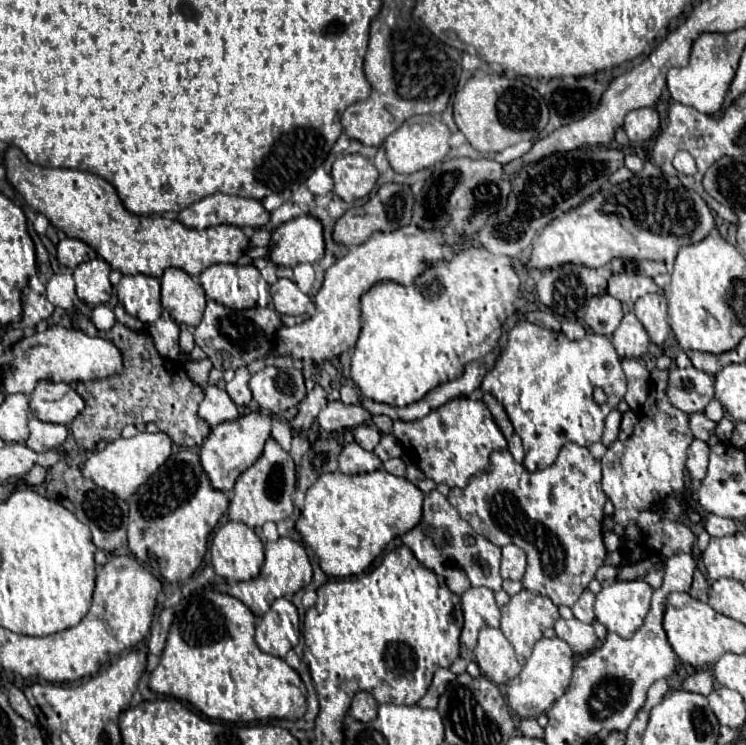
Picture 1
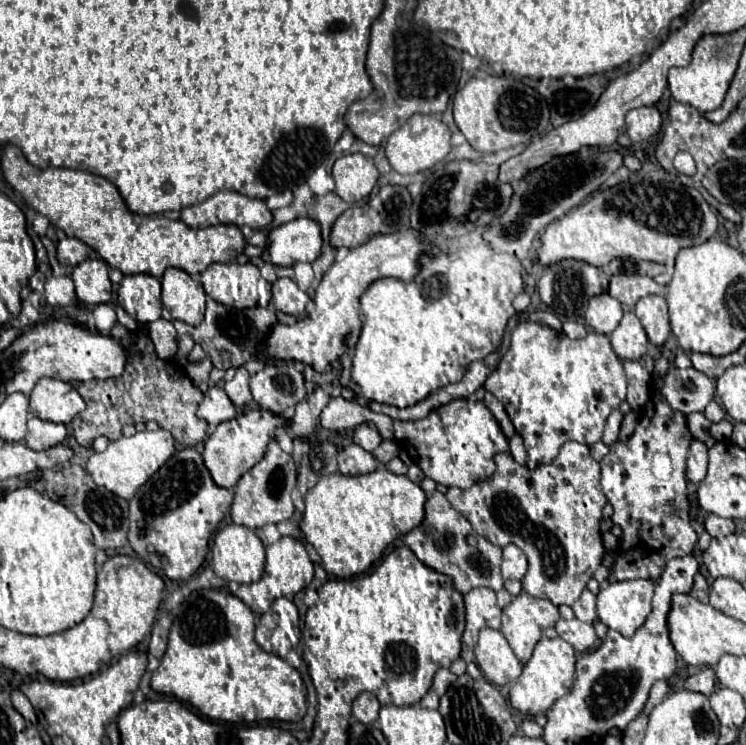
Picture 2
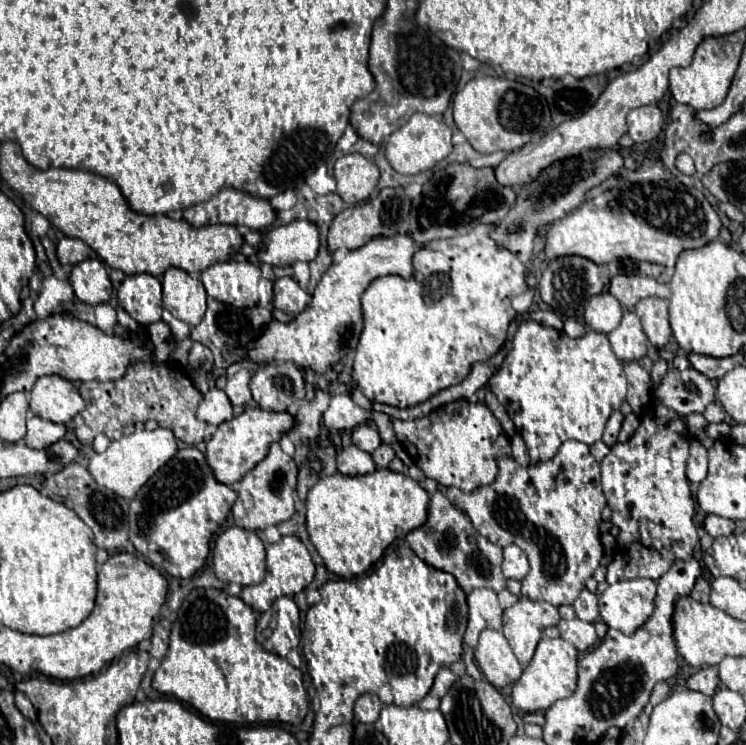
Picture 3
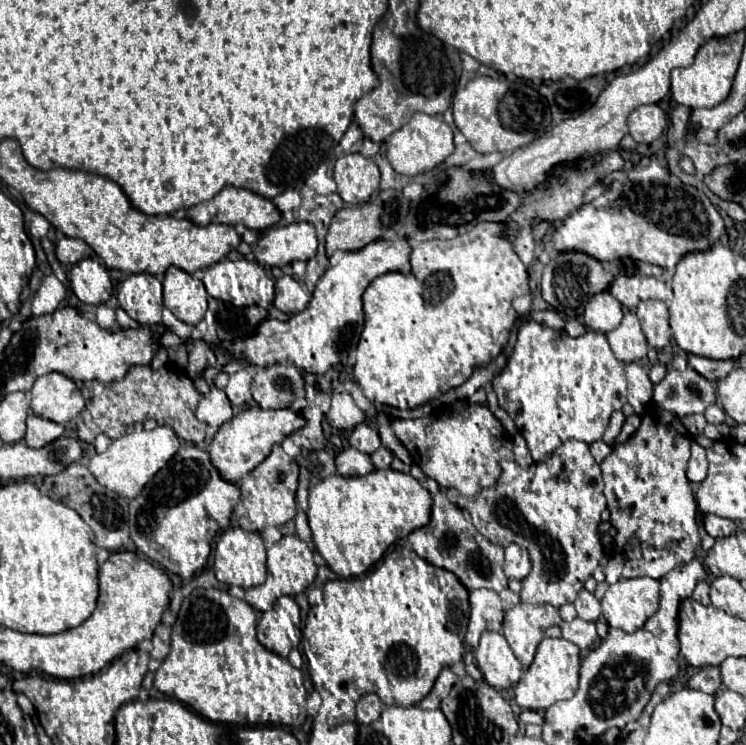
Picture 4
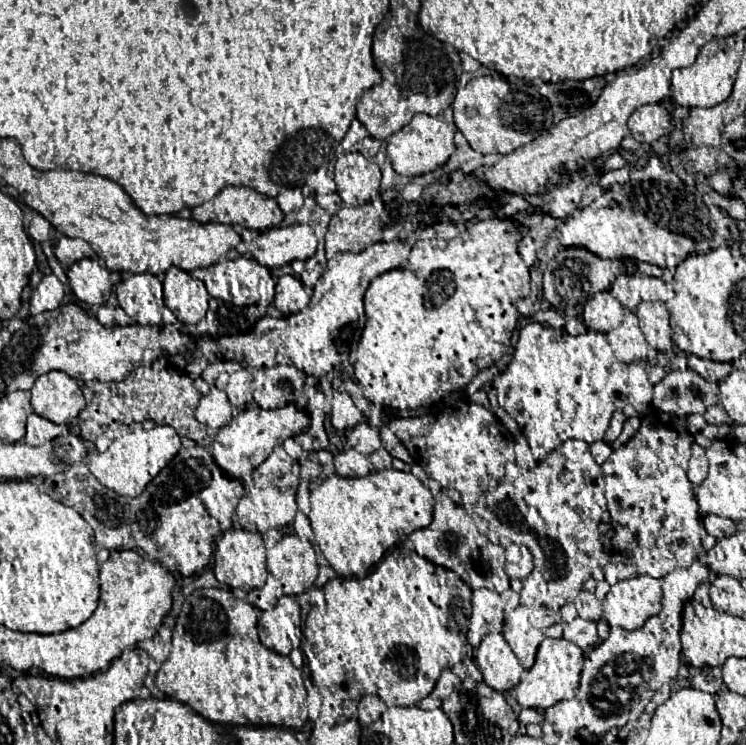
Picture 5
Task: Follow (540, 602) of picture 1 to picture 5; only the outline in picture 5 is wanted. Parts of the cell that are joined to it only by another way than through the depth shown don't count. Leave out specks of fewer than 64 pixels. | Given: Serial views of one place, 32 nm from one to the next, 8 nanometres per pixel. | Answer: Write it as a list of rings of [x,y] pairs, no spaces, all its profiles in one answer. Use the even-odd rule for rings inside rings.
[[[516,606],[504,616],[502,636],[514,656],[518,658],[522,670],[528,670],[536,658],[538,646],[544,638],[544,630],[556,624],[560,618],[550,608],[526,608]]]

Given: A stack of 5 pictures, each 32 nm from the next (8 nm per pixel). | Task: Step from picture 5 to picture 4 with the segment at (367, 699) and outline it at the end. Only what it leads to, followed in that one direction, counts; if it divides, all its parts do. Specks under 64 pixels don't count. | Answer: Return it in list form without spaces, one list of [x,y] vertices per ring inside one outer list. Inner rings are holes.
[[[364,694],[356,702],[356,718],[360,724],[370,724],[380,718],[382,708],[384,708],[384,704],[380,702],[380,698],[376,694]]]

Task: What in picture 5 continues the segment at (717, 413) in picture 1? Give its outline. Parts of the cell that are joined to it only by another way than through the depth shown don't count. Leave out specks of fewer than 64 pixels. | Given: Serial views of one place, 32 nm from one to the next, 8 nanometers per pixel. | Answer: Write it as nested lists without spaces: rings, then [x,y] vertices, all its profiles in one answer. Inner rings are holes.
[[[712,406],[712,408],[708,408],[706,414],[704,414],[704,418],[706,418],[708,424],[726,424],[726,420],[728,420],[726,412],[722,410],[722,406]]]

